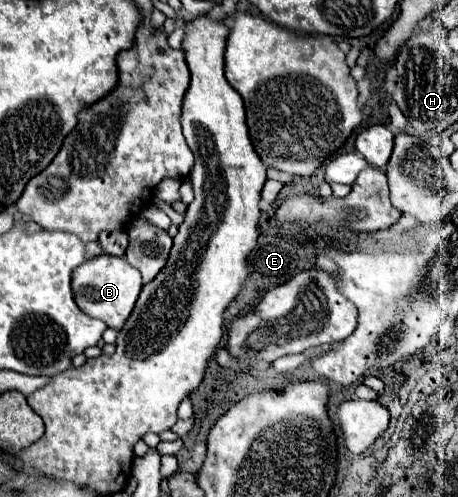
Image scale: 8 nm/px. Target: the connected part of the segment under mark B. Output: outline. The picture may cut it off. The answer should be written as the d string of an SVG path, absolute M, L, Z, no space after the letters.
M109 254L95 256L89 262L77 266L73 270L73 278L71 278L71 288L75 294L77 306L87 316L99 318L109 328L115 328L115 330L121 330L121 326L129 318L129 314L137 302L137 294L141 292L141 286L143 286L141 272L137 268L129 266L129 262L125 258L117 258L117 256L109 256Z

